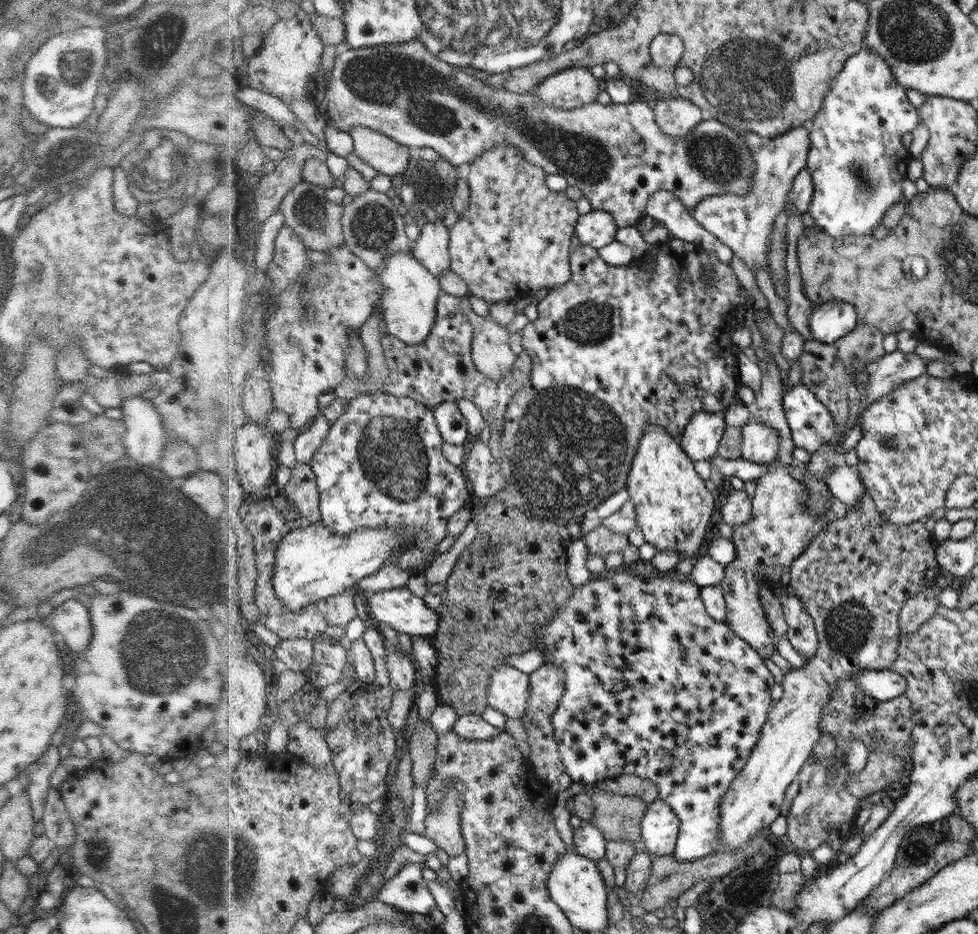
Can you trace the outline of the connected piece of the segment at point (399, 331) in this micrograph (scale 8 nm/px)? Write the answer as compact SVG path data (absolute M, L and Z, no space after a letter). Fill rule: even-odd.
M400 252L387 259L387 263L376 270L383 282L384 298L380 306L385 314L385 326L388 333L396 335L408 344L422 344L435 331L439 315L439 300L443 294L440 279L428 270L426 264L411 252Z

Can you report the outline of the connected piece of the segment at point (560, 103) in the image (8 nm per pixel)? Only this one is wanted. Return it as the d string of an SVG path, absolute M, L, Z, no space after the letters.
M570 67L545 78L535 92L547 105L572 110L597 102L598 80L588 67Z

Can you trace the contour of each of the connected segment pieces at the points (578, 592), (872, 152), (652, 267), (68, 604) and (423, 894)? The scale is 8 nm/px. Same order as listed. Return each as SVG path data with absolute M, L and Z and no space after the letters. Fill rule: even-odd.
M626 567L604 575L592 576L588 584L574 588L573 595L568 602L557 610L554 618L540 628L541 648L546 650L546 663L554 663L562 670L565 679L565 691L559 702L559 707L552 715L552 724L555 727L555 739L562 756L563 764L573 782L586 785L602 782L606 779L615 779L622 774L636 774L655 782L660 792L658 798L671 805L680 819L678 846L675 847L673 857L682 862L702 859L717 853L719 850L720 805L728 787L736 779L739 772L747 764L756 744L759 742L762 728L768 720L770 708L770 688L774 686L774 678L767 668L766 660L753 646L741 638L731 625L718 622L706 609L701 596L701 587L687 580L675 580L662 573L651 574L647 580L637 576L636 569Z
M862 48L856 55L850 57L845 62L844 68L835 76L833 84L825 93L822 108L818 114L810 122L810 148L807 158L807 167L810 169L813 180L813 194L808 207L808 214L814 218L815 226L826 229L828 236L838 238L839 236L858 235L868 236L872 235L872 228L876 228L878 224L882 224L884 220L884 212L898 204L902 200L902 184L906 178L906 166L908 166L908 150L902 146L902 134L912 132L917 127L919 121L919 109L913 105L910 98L907 96L907 91L903 85L899 84L898 79L894 75L890 63L884 61L884 58L879 57L875 50L868 50Z
M672 234L666 242L650 246L644 265L640 264L638 269L608 264L599 255L597 248L582 244L572 251L571 268L570 282L564 283L562 287L551 288L547 296L541 298L537 304L537 319L530 321L520 331L523 336L523 350L532 359L531 377L528 386L518 390L512 396L504 416L504 431L500 439L503 458L497 463L500 465L500 472L506 478L507 485L496 497L498 499L503 492L511 494L515 506L524 510L528 518L553 520L574 526L586 512L596 509L600 503L626 488L640 439L643 439L644 431L650 425L660 425L668 430L668 434L672 437L679 438L696 413L721 412L726 411L732 404L742 404L738 399L738 388L741 382L734 368L737 360L730 352L730 344L732 344L733 331L742 326L736 322L737 310L743 302L753 302L754 296L740 284L731 266L720 261L715 254L709 258L705 250L701 249L701 245L677 239ZM705 266L713 270L713 279L709 285L704 282Z
M76 597L58 605L45 622L63 635L71 652L76 655L85 653L93 635L93 624L88 607Z
M419 864L406 866L392 882L387 882L379 894L379 901L404 913L427 916L439 906Z

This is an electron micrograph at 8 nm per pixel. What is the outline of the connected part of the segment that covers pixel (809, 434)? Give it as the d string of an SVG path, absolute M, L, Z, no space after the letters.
M805 385L787 389L782 407L796 447L814 453L836 436L830 411Z

